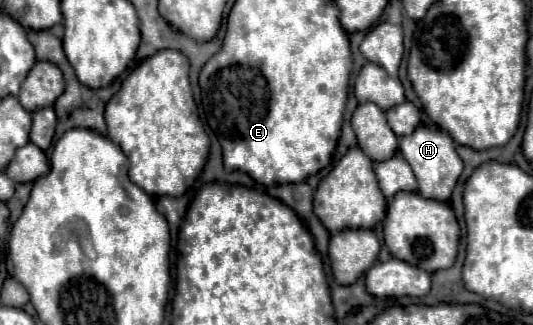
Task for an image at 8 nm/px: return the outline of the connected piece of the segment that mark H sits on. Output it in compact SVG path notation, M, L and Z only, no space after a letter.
M419 125L409 137L399 139L399 153L411 165L411 169L417 177L417 183L419 183L419 193L423 197L443 201L443 203L449 201L451 191L463 171L463 163L455 151L455 141L445 131Z

